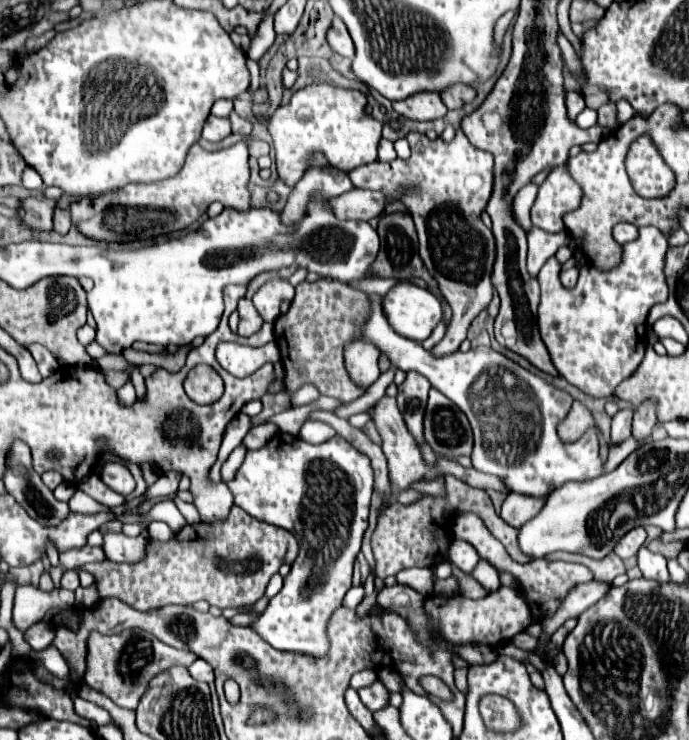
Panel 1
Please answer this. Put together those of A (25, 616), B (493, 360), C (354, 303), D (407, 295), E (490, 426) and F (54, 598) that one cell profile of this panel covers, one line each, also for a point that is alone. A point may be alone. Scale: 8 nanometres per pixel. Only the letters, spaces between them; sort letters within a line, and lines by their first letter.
A F
B E
C
D

